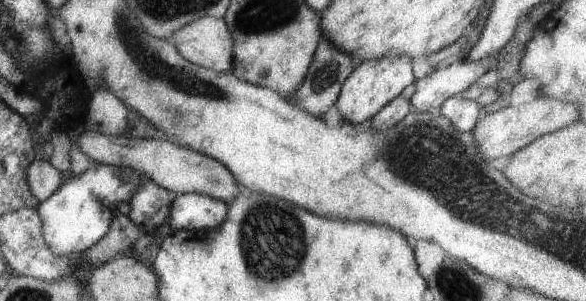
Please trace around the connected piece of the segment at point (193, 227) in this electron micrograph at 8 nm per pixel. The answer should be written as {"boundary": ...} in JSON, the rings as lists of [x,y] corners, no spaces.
{"boundary":[[[195,192],[176,194],[167,224],[173,232],[212,230],[225,221],[227,208],[221,200]]]}

